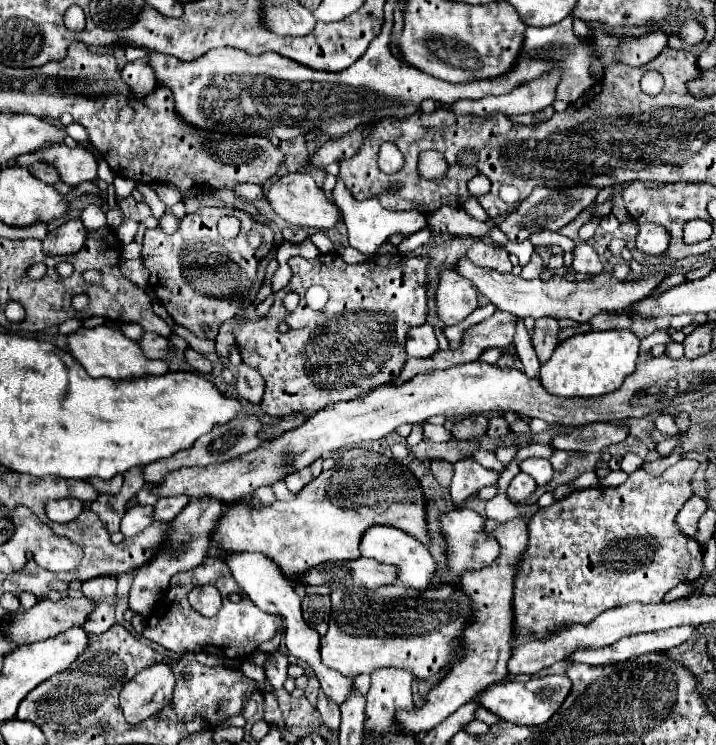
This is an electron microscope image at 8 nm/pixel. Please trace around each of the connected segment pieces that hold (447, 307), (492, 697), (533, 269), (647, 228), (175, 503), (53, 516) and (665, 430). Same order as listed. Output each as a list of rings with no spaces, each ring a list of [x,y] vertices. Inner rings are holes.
[[[454,270],[440,272],[436,306],[446,326],[462,322],[468,314],[476,310],[476,292],[472,282]]]
[[[546,676],[546,678],[534,678],[528,682],[500,682],[488,688],[488,692],[482,692],[476,700],[484,704],[490,712],[500,716],[506,722],[518,724],[518,726],[540,726],[546,720],[550,720],[556,710],[566,700],[568,692],[572,688],[572,682],[568,676]]]
[[[532,254],[530,262],[522,268],[520,278],[524,278],[524,280],[532,280],[532,278],[538,278],[540,274],[542,274],[542,260],[540,260],[538,254]]]
[[[640,224],[636,248],[644,254],[664,254],[670,246],[670,234],[660,224]]]
[[[186,496],[176,498],[160,498],[154,504],[154,522],[170,522],[178,516],[178,512],[188,504]]]
[[[62,498],[62,500],[50,500],[46,504],[46,516],[52,522],[70,522],[82,512],[82,502],[78,498]]]
[[[660,416],[660,418],[656,418],[656,430],[658,430],[662,436],[674,436],[674,434],[680,432],[680,430],[674,426],[672,416]]]

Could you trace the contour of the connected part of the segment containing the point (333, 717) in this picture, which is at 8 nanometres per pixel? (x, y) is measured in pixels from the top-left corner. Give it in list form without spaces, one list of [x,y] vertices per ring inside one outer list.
[[[318,692],[316,708],[322,716],[322,722],[328,728],[338,728],[340,726],[340,708],[338,708],[338,704],[330,704],[330,700],[328,700],[328,696],[324,696],[324,692]]]

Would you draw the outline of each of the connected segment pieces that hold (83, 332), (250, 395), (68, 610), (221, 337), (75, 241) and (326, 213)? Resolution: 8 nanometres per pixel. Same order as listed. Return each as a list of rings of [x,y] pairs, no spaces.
[[[98,326],[98,328],[80,328],[78,332],[70,334],[68,340],[68,352],[72,358],[94,378],[106,376],[112,380],[124,380],[132,376],[144,376],[144,374],[166,374],[168,364],[166,360],[148,360],[142,356],[138,342],[126,338],[120,330],[114,330],[110,326]]]
[[[240,364],[236,368],[236,392],[240,398],[258,404],[260,396],[264,394],[264,378],[256,368]]]
[[[62,596],[58,602],[44,600],[44,602],[38,602],[36,606],[28,608],[28,610],[20,608],[16,614],[12,614],[12,622],[8,626],[4,626],[4,634],[18,644],[30,644],[30,642],[46,640],[46,638],[58,636],[60,632],[66,632],[74,626],[84,626],[88,616],[92,614],[92,608],[96,608],[96,604],[92,604],[92,600],[88,600],[86,596],[76,598],[76,600]]]
[[[234,316],[230,320],[226,320],[218,332],[218,338],[216,338],[216,354],[220,358],[228,358],[228,348],[234,344],[234,336],[232,336],[232,328],[234,324],[240,322],[240,316]]]
[[[80,218],[66,220],[60,228],[50,230],[42,240],[42,250],[46,256],[68,256],[82,248],[86,240],[86,228]]]
[[[292,172],[292,174],[284,174],[278,178],[278,182],[274,182],[270,186],[270,190],[266,192],[266,200],[270,202],[272,210],[284,218],[288,224],[294,226],[302,226],[302,228],[316,228],[316,230],[328,230],[336,224],[336,216],[338,216],[338,208],[336,204],[332,204],[326,194],[316,186],[316,182],[312,180],[310,174],[300,174],[300,172]]]

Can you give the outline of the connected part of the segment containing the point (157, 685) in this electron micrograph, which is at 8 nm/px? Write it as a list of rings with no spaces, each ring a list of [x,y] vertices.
[[[154,664],[142,670],[134,680],[124,684],[120,692],[120,708],[126,722],[136,724],[152,716],[170,700],[170,668]]]

